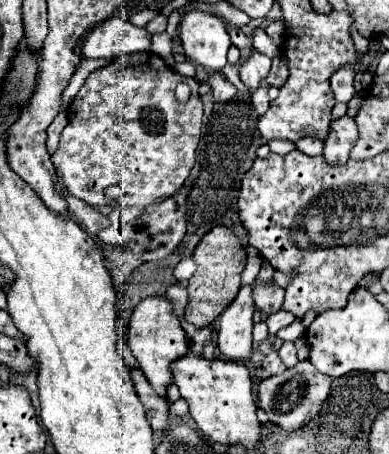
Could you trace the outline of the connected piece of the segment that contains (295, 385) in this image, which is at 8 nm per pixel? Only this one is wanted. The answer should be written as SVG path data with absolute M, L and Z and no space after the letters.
M301 360L295 368L287 368L283 374L277 378L265 378L261 380L257 388L257 404L269 414L269 420L277 426L281 426L287 432L303 428L309 420L313 420L323 402L327 400L331 392L331 382L333 376L323 376L309 360Z

